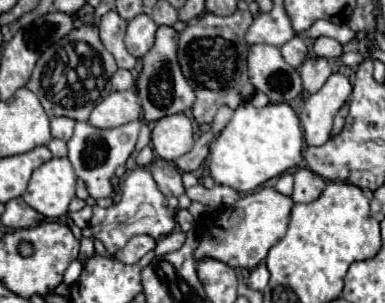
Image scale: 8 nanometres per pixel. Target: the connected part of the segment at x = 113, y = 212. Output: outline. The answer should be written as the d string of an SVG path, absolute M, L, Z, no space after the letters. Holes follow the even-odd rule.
M136 167L134 171L128 171L124 175L124 189L122 189L122 199L118 205L102 209L98 205L94 205L94 217L90 221L90 227L94 231L94 237L102 241L102 245L106 247L108 255L114 255L116 251L120 251L128 239L132 239L134 235L142 235L148 233L154 239L164 237L168 233L172 233L174 229L174 217L172 211L166 203L166 197L160 195L150 171L146 167ZM148 207L154 207L154 217L148 217Z

